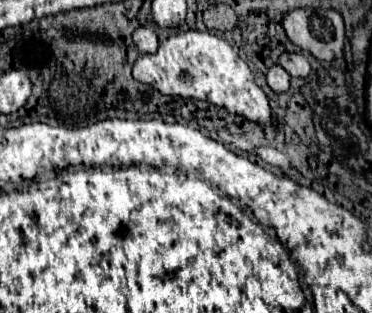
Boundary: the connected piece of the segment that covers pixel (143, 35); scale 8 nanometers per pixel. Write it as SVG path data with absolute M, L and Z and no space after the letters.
M139 26L133 32L133 42L139 48L141 54L155 54L157 52L157 34L153 28L147 26Z

